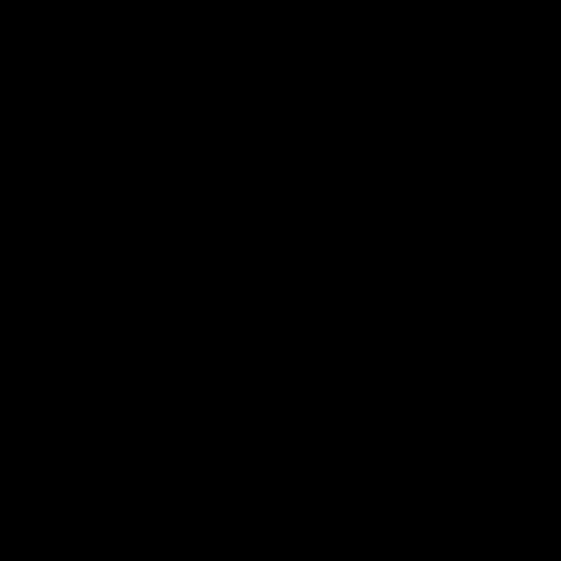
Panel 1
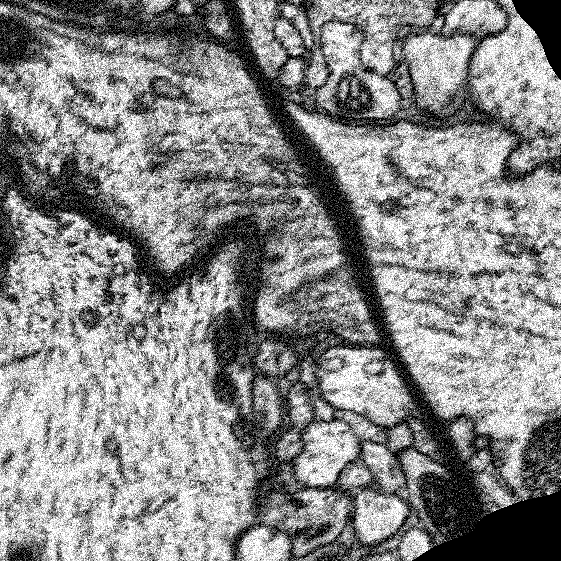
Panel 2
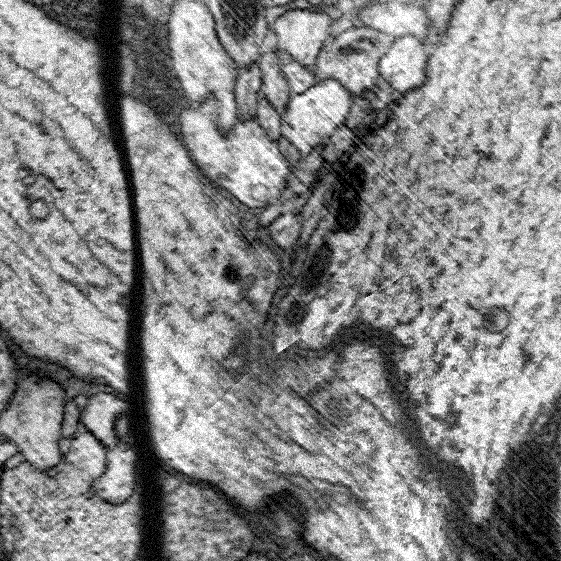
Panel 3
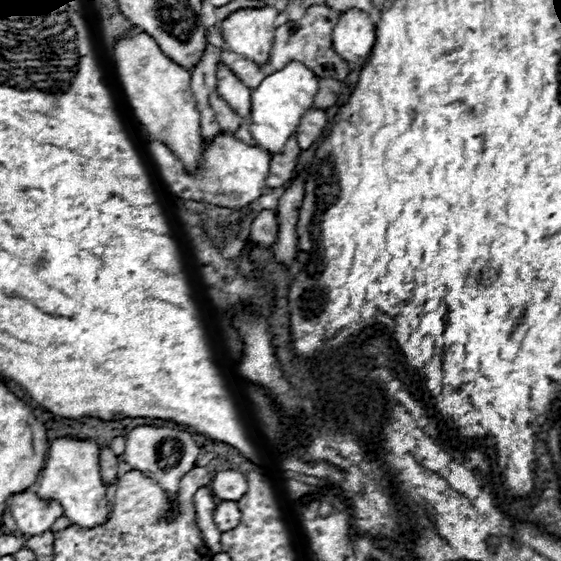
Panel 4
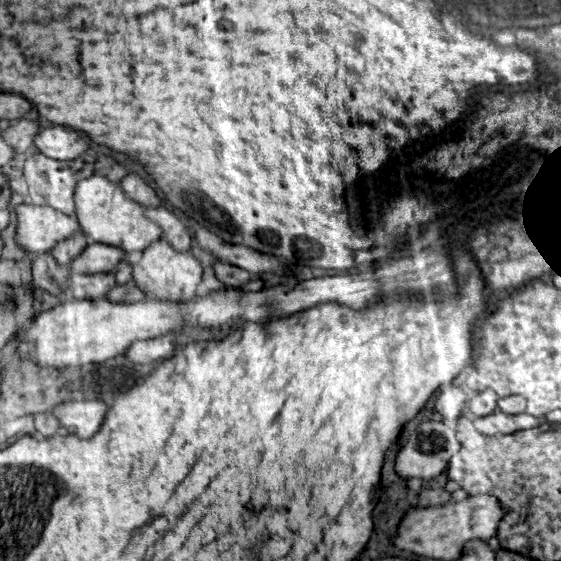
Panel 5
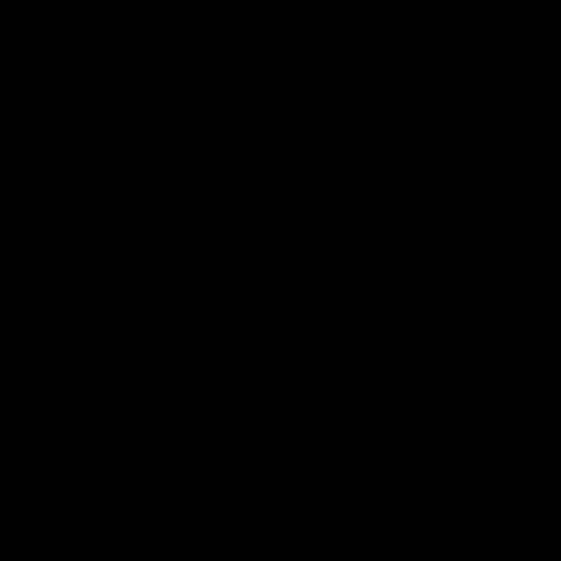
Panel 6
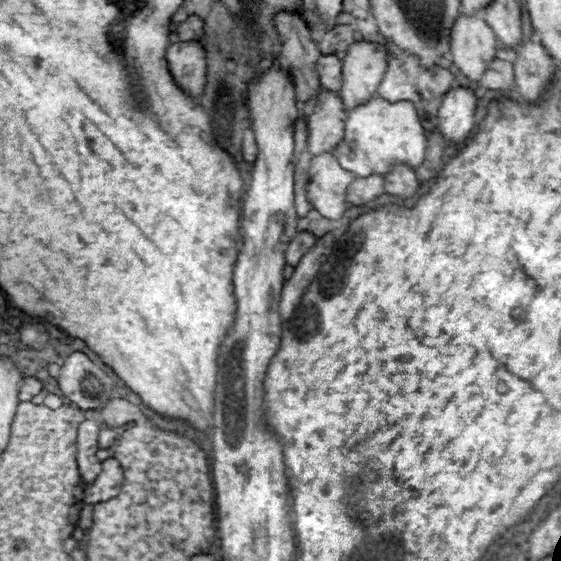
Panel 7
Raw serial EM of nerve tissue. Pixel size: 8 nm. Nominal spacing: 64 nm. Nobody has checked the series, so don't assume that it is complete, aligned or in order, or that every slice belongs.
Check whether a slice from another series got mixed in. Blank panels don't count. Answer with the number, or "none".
none

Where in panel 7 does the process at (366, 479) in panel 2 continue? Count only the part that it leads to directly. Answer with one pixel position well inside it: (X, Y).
(330, 69)

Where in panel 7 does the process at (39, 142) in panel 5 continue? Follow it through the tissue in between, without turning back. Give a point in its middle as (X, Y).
(459, 106)

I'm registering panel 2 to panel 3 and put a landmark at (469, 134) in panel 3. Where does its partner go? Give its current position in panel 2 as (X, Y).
(161, 523)

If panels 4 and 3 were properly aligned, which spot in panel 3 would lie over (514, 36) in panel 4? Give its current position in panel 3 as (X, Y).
(559, 111)

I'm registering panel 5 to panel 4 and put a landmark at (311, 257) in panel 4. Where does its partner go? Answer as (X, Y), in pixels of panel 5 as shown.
(260, 237)

